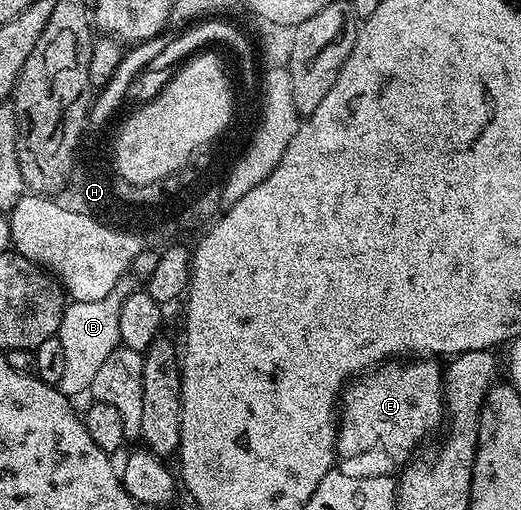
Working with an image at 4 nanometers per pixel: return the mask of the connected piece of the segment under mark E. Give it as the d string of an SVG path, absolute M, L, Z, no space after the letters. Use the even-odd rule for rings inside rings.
M411 358L406 362L384 362L366 374L352 379L341 393L341 407L337 412L337 435L335 451L340 457L351 460L366 452L384 452L387 456L410 457L415 447L444 423L443 373L431 358Z

